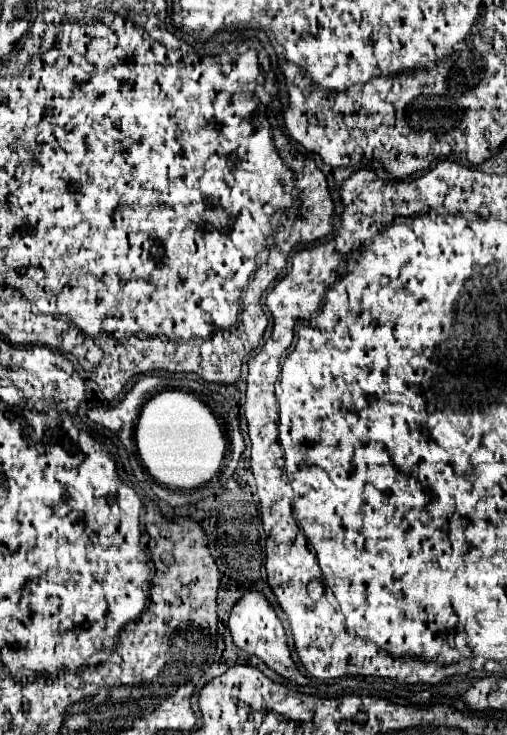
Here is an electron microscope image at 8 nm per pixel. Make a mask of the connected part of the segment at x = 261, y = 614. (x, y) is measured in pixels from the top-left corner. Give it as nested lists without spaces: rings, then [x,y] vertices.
[[[246,590],[242,594],[242,598],[236,602],[236,606],[230,612],[228,628],[230,628],[232,640],[234,640],[234,644],[238,648],[242,648],[248,654],[258,656],[266,666],[270,666],[272,670],[276,670],[286,680],[292,680],[296,684],[308,684],[308,678],[302,676],[302,672],[298,670],[296,662],[292,660],[284,626],[282,626],[280,618],[276,616],[274,608],[270,606],[270,602],[266,600],[266,596],[262,592],[258,592],[258,590]]]

